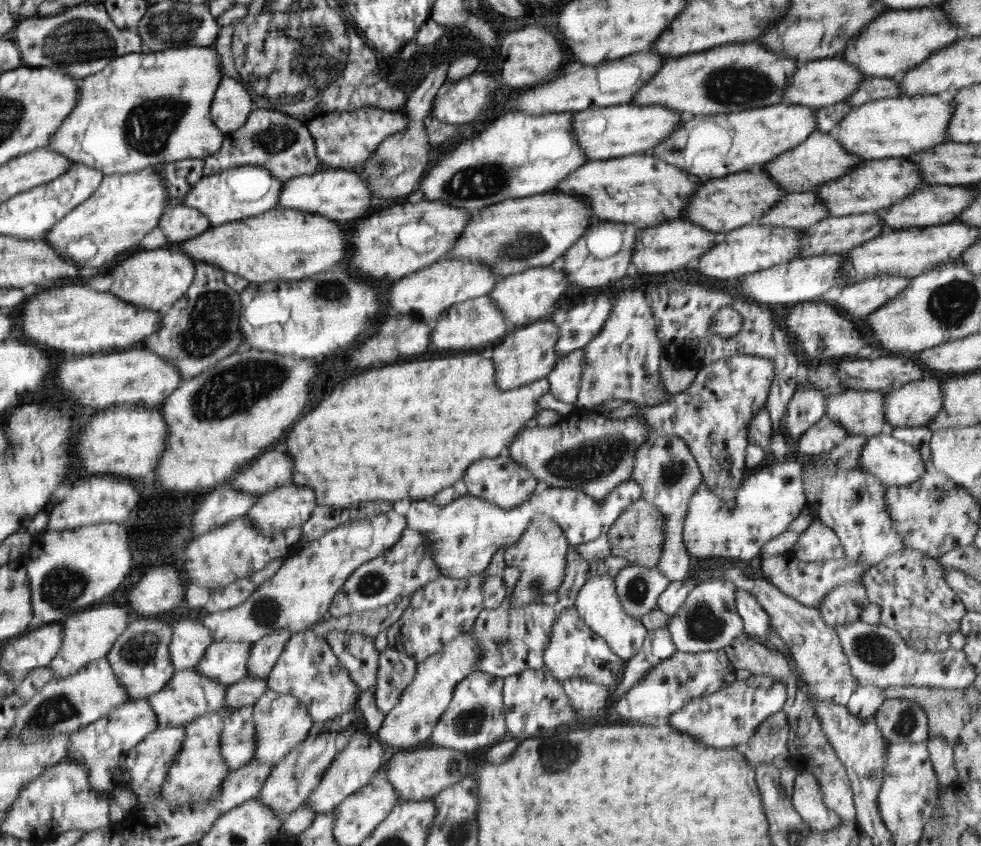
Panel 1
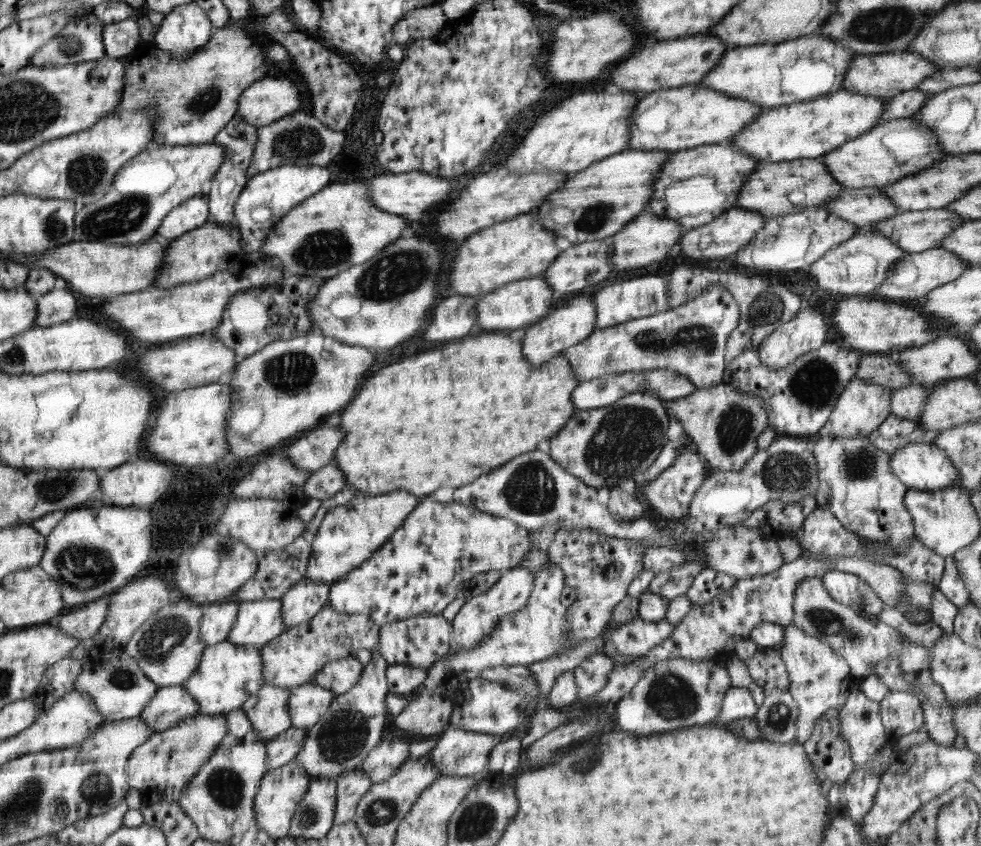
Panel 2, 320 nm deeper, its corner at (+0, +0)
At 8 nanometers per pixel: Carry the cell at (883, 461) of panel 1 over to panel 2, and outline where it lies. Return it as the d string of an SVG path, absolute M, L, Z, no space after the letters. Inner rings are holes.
M913 442L891 455L890 470L909 489L932 491L957 484L952 460L932 444Z

